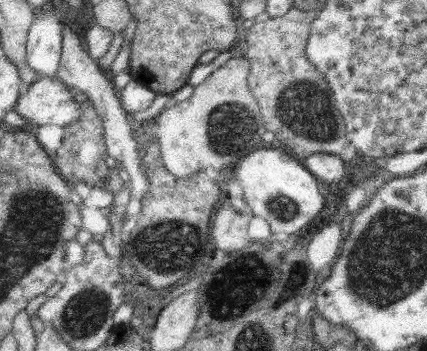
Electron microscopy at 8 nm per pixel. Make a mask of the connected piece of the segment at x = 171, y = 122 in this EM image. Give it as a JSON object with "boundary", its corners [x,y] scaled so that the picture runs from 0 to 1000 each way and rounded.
{"boundary":[[[578,162],[539,165],[454,248],[443,282],[368,328],[351,362],[370,393],[379,462],[396,493],[431,507],[480,476],[513,490],[527,470],[555,470],[564,447],[602,430],[616,402],[621,356],[604,293],[583,265],[583,205]]]}

